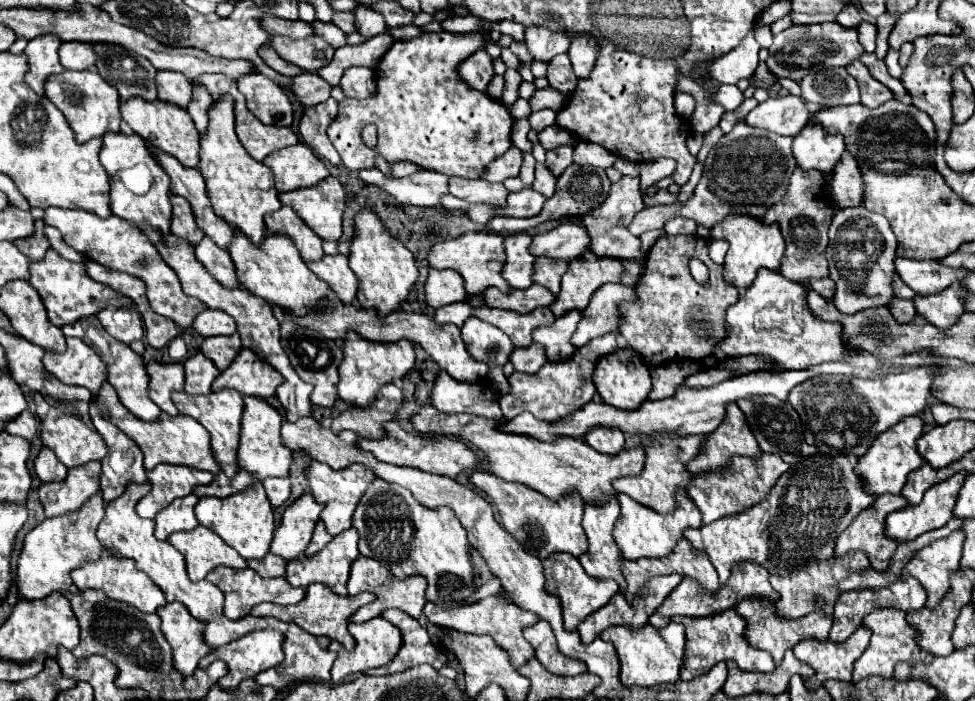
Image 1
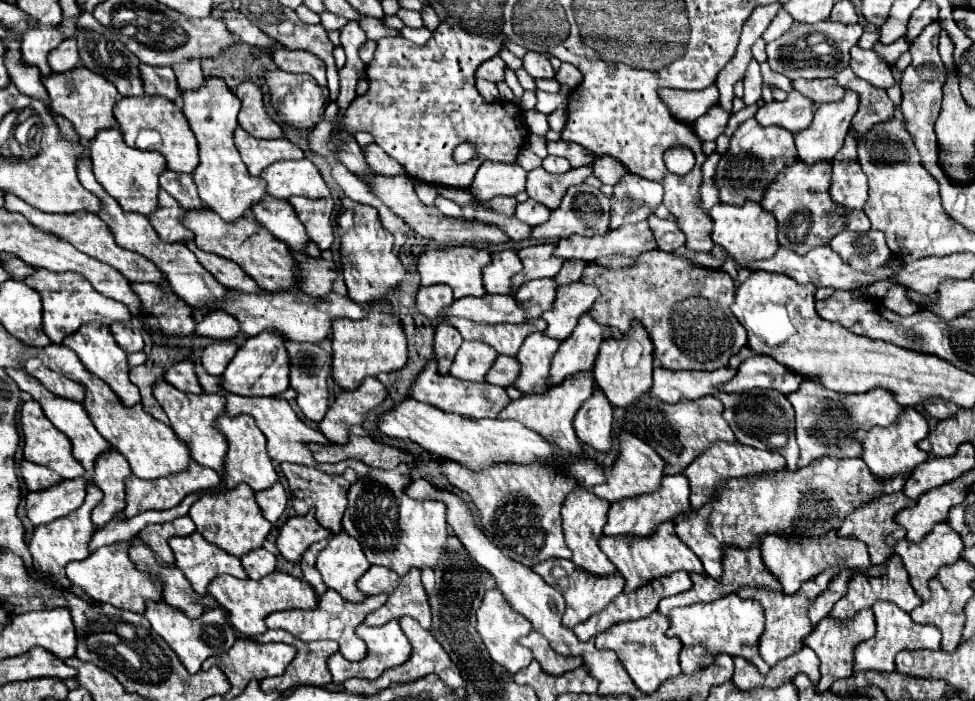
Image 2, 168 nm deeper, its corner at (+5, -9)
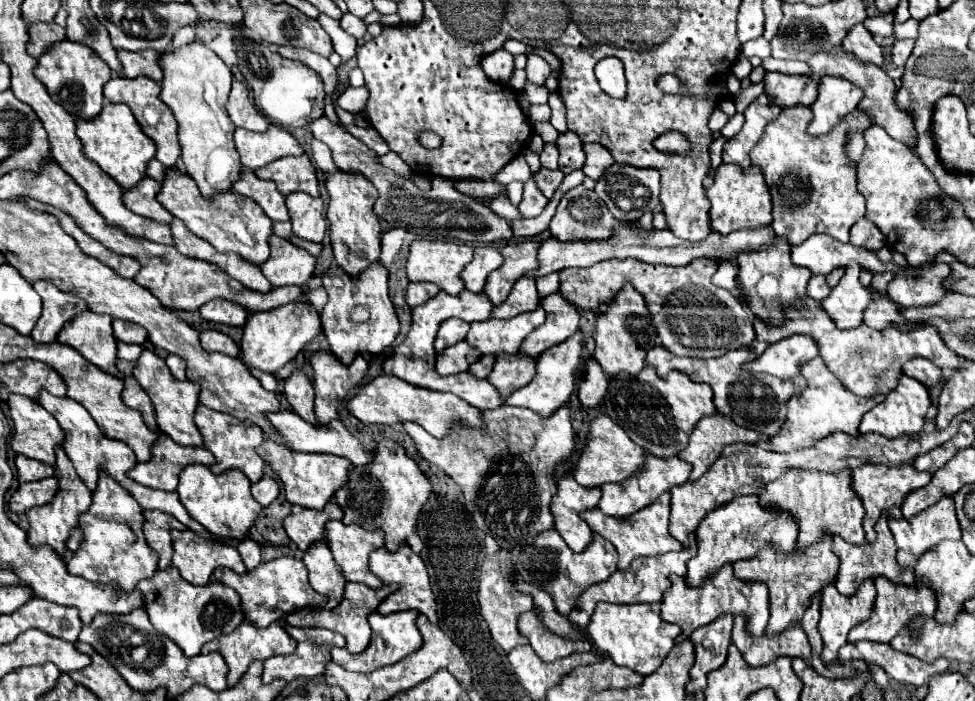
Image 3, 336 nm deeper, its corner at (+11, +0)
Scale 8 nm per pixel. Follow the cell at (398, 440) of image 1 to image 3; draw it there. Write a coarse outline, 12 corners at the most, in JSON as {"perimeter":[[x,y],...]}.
{"perimeter":[[287,410],[269,414],[297,452],[335,454],[353,466],[373,462],[341,420],[309,424]]}

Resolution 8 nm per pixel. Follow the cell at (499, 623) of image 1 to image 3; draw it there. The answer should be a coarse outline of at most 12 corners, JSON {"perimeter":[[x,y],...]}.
{"perimeter":[[511,554],[489,556],[479,606],[493,640],[511,652],[527,644],[517,618],[533,608],[509,584]]}

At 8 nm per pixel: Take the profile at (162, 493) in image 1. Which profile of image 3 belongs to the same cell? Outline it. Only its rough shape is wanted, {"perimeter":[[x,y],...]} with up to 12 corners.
{"perimeter":[[161,434],[153,458],[127,476],[173,492],[189,464],[213,466],[207,448],[181,448]]}

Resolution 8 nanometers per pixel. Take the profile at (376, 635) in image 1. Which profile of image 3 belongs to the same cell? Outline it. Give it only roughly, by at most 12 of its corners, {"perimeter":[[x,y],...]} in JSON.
{"perimeter":[[417,610],[371,612],[367,650],[331,648],[333,662],[373,672],[423,644]]}

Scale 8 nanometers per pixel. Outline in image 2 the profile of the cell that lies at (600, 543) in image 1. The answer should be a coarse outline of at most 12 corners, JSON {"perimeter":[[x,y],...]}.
{"perimeter":[[575,487],[561,509],[571,561],[615,573],[599,549],[609,503]]}

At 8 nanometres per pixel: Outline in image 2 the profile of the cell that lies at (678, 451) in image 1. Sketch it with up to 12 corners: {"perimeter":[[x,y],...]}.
{"perimeter":[[631,433],[593,493],[609,503],[655,493],[663,459]]}

